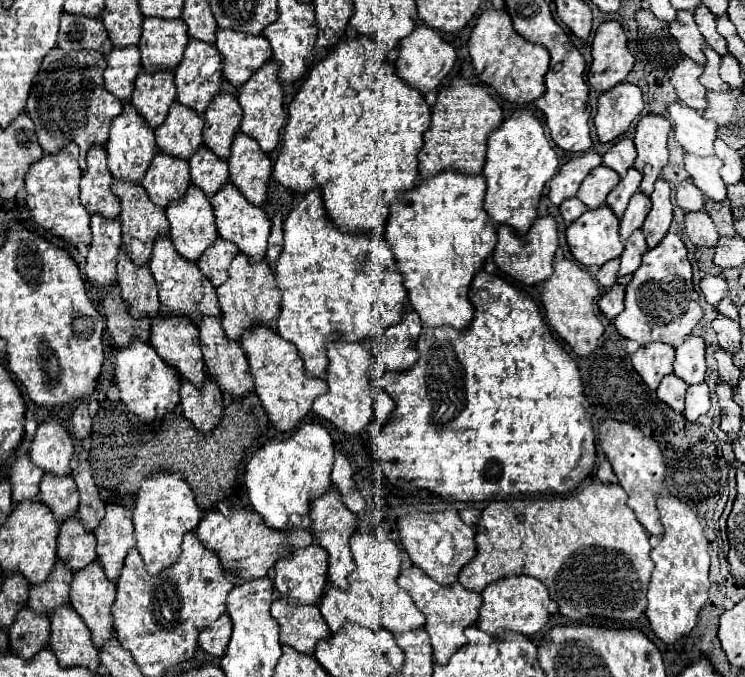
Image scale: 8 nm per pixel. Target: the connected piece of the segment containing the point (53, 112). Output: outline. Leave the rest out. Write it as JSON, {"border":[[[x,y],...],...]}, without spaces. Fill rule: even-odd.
{"border":[[[55,47],[47,61],[43,61],[41,73],[35,77],[35,85],[27,99],[27,115],[35,123],[37,139],[43,151],[59,153],[67,143],[77,143],[81,159],[95,145],[105,147],[111,119],[123,113],[123,103],[113,97],[103,85],[105,59],[97,51],[71,51],[65,53]]]}

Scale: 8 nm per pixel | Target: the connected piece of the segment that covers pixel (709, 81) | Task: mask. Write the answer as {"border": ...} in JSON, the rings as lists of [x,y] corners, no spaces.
{"border":[[[703,45],[703,53],[707,57],[707,63],[705,63],[705,71],[701,73],[699,81],[701,85],[707,89],[707,91],[727,91],[729,87],[721,81],[719,77],[719,63],[721,63],[721,55],[715,53],[709,45]]]}

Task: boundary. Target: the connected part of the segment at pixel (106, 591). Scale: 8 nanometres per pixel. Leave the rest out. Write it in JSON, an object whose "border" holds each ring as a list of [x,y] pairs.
{"border":[[[101,563],[77,571],[71,583],[71,605],[91,631],[91,641],[101,649],[113,637],[111,605],[115,601],[115,583],[111,583]]]}

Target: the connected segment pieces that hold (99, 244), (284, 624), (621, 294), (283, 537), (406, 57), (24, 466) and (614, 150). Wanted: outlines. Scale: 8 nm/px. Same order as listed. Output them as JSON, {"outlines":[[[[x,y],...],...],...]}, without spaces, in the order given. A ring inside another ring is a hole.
{"outlines":[[[[93,215],[91,231],[93,231],[93,243],[89,245],[89,255],[85,265],[87,277],[105,287],[117,285],[115,281],[117,253],[119,253],[119,247],[123,245],[121,223],[117,219],[107,221],[99,215]]],[[[277,599],[271,605],[271,615],[281,629],[279,641],[303,655],[313,655],[317,641],[329,639],[331,635],[319,609],[313,605],[293,607],[287,603],[287,599]]],[[[621,277],[617,283],[599,299],[599,309],[607,319],[615,319],[623,311],[623,299],[625,299],[625,287],[631,281],[631,277]]],[[[243,507],[231,509],[231,513],[227,517],[221,517],[221,513],[217,509],[205,511],[203,521],[197,527],[197,539],[219,557],[221,567],[225,571],[237,575],[235,585],[267,577],[269,571],[273,569],[275,561],[289,557],[295,549],[303,549],[303,547],[309,547],[313,543],[313,537],[309,531],[303,531],[303,529],[293,529],[293,531],[269,529],[255,511],[249,511]]],[[[419,23],[415,31],[401,41],[401,47],[397,49],[395,67],[397,67],[397,75],[405,79],[407,85],[419,89],[421,95],[427,95],[427,93],[437,93],[443,87],[443,81],[451,73],[455,59],[457,59],[455,49],[449,43],[445,43],[435,29]]],[[[19,455],[11,465],[11,491],[13,503],[31,501],[39,493],[39,483],[43,479],[43,471],[31,463],[29,455]]],[[[621,139],[603,155],[603,165],[607,165],[613,171],[617,171],[619,177],[623,179],[627,169],[633,167],[635,157],[637,157],[635,143],[631,139]]]]}

